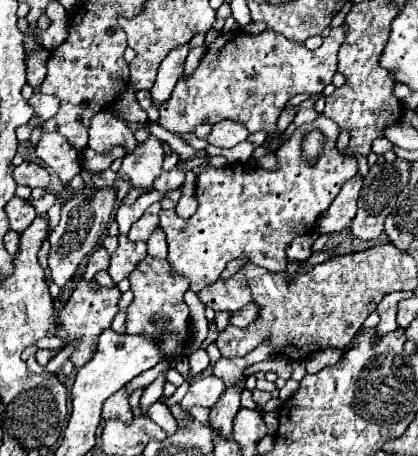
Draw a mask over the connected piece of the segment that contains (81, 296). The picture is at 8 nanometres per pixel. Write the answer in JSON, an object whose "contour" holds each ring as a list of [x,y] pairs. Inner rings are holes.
{"contour":[[[80,280],[76,284],[76,290],[72,292],[72,296],[68,298],[68,302],[60,310],[58,324],[68,332],[68,344],[76,342],[76,348],[70,354],[70,362],[76,368],[82,368],[90,360],[90,356],[94,356],[98,336],[106,328],[110,328],[112,318],[118,314],[118,300],[120,300],[120,296],[122,294],[120,294],[118,286],[112,286],[112,288],[94,288],[88,280]]]}

